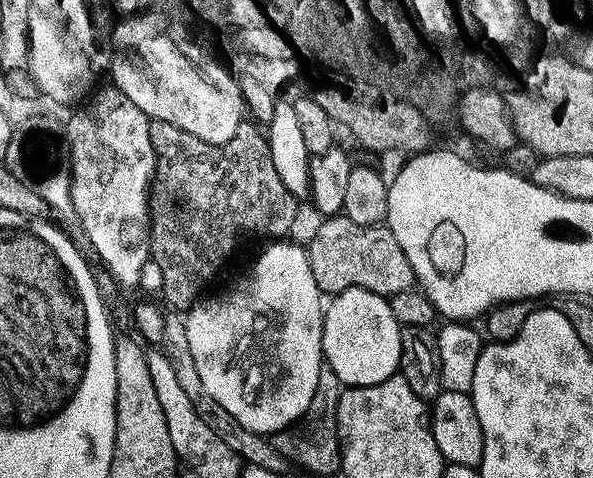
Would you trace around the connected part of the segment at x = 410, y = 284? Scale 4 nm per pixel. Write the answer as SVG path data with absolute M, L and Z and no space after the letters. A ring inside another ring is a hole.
M345 215L331 217L314 233L308 244L310 264L323 294L337 295L349 289L366 289L387 299L415 288L416 278L404 247L388 227L360 226Z

